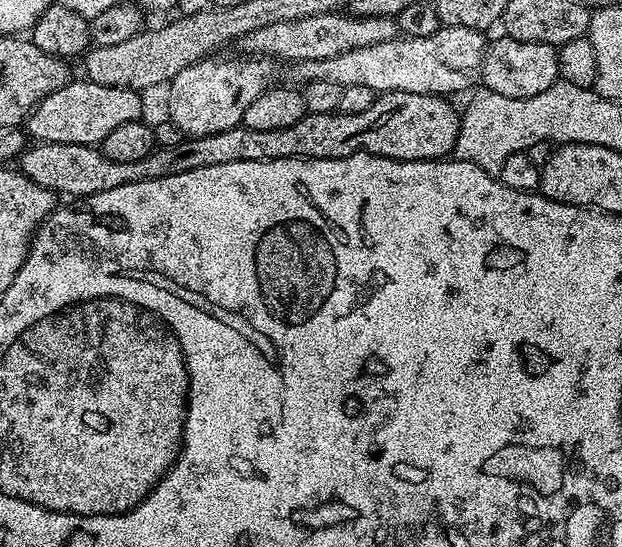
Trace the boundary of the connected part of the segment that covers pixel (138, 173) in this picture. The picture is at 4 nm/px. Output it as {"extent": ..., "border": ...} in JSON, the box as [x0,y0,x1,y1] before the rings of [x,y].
{"extent":[18,92,462,200],"border":[[[384,92],[373,101],[370,108],[366,108],[366,112],[354,112],[353,114],[342,114],[333,112],[330,114],[305,114],[302,120],[298,120],[298,124],[294,124],[290,128],[273,128],[270,132],[258,132],[251,130],[244,125],[238,125],[230,128],[226,132],[214,132],[214,136],[198,136],[197,138],[185,137],[182,144],[170,144],[169,146],[156,146],[146,156],[142,156],[142,160],[110,160],[105,156],[103,149],[96,146],[83,146],[82,144],[62,144],[61,142],[42,142],[31,145],[25,149],[24,153],[18,159],[18,169],[20,173],[26,175],[30,180],[34,180],[34,184],[42,184],[42,188],[55,192],[57,195],[73,194],[76,200],[88,200],[95,196],[98,192],[110,192],[110,188],[122,188],[122,184],[138,184],[142,180],[162,180],[166,176],[178,176],[182,172],[194,172],[194,168],[214,168],[214,164],[230,164],[231,162],[245,162],[246,160],[258,160],[259,162],[269,162],[270,160],[282,160],[283,158],[345,158],[351,154],[377,154],[383,158],[397,158],[403,162],[430,162],[433,160],[444,160],[455,151],[456,141],[460,135],[460,119],[462,117],[459,109],[455,110],[451,106],[447,97],[438,94],[419,94],[418,92]]]}

